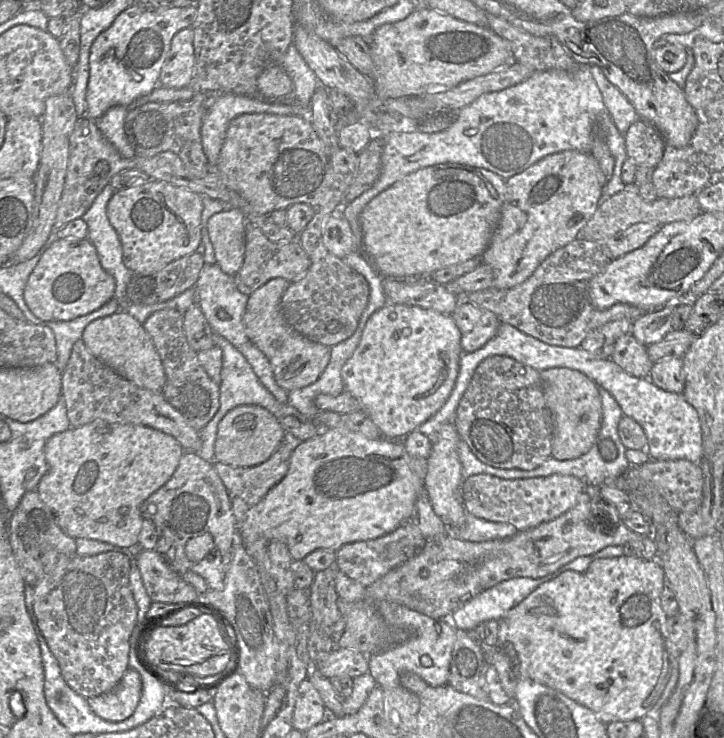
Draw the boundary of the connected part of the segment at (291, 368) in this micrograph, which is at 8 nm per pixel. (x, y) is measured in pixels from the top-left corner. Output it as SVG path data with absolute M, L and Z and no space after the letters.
M283 278L269 280L249 295L243 315L245 334L267 357L277 385L287 392L306 387L317 381L331 357L330 347L304 337L284 319L281 312L281 297L289 285L290 282Z

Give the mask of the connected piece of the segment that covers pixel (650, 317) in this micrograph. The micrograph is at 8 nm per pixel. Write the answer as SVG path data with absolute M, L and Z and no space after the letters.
M667 303L654 312L647 312L632 322L630 334L649 346L661 341L672 329L672 315L677 303Z

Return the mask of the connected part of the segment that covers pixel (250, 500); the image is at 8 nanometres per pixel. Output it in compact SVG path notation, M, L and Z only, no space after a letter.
M282 441L267 461L252 467L233 467L219 461L214 462L215 469L231 499L238 529L245 521L248 511L259 503L285 477L289 469L290 457L293 450L289 444Z

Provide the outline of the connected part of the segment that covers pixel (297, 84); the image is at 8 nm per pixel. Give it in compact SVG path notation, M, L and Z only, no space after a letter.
M294 44L287 49L281 65L293 82L292 101L297 105L309 107L312 96L320 83Z

